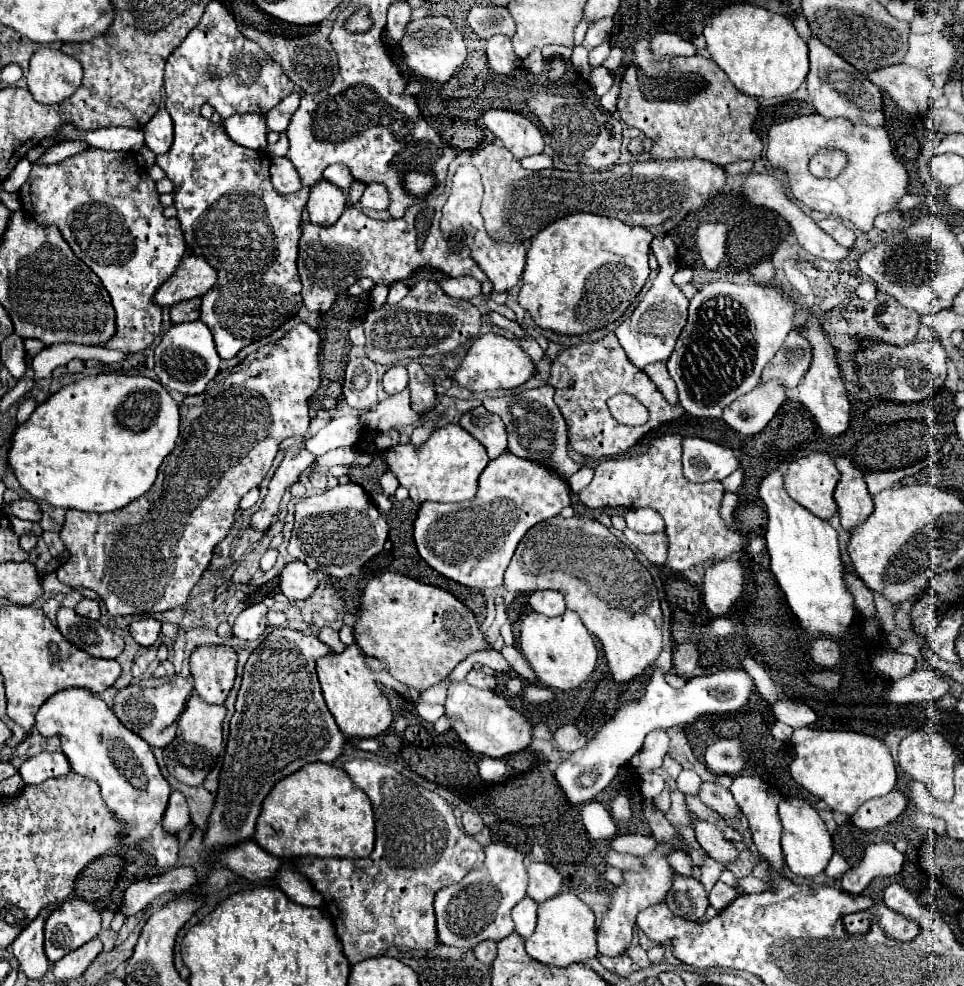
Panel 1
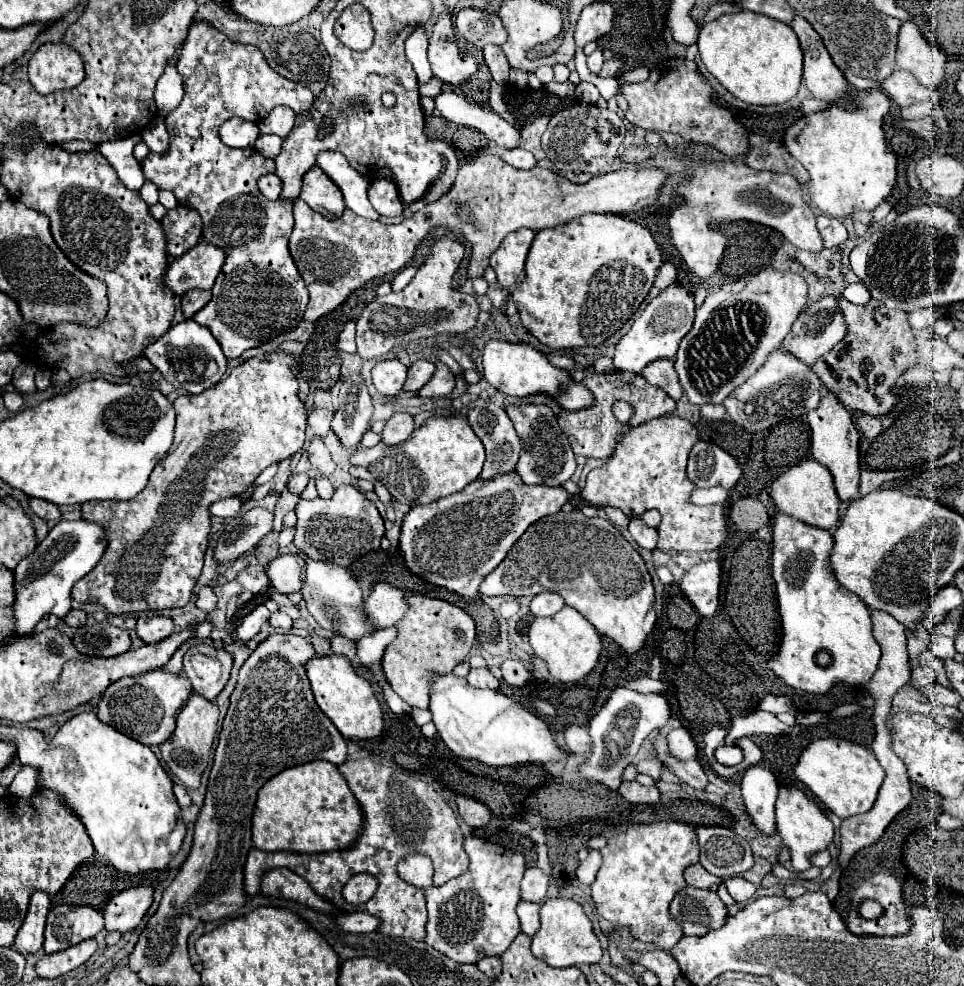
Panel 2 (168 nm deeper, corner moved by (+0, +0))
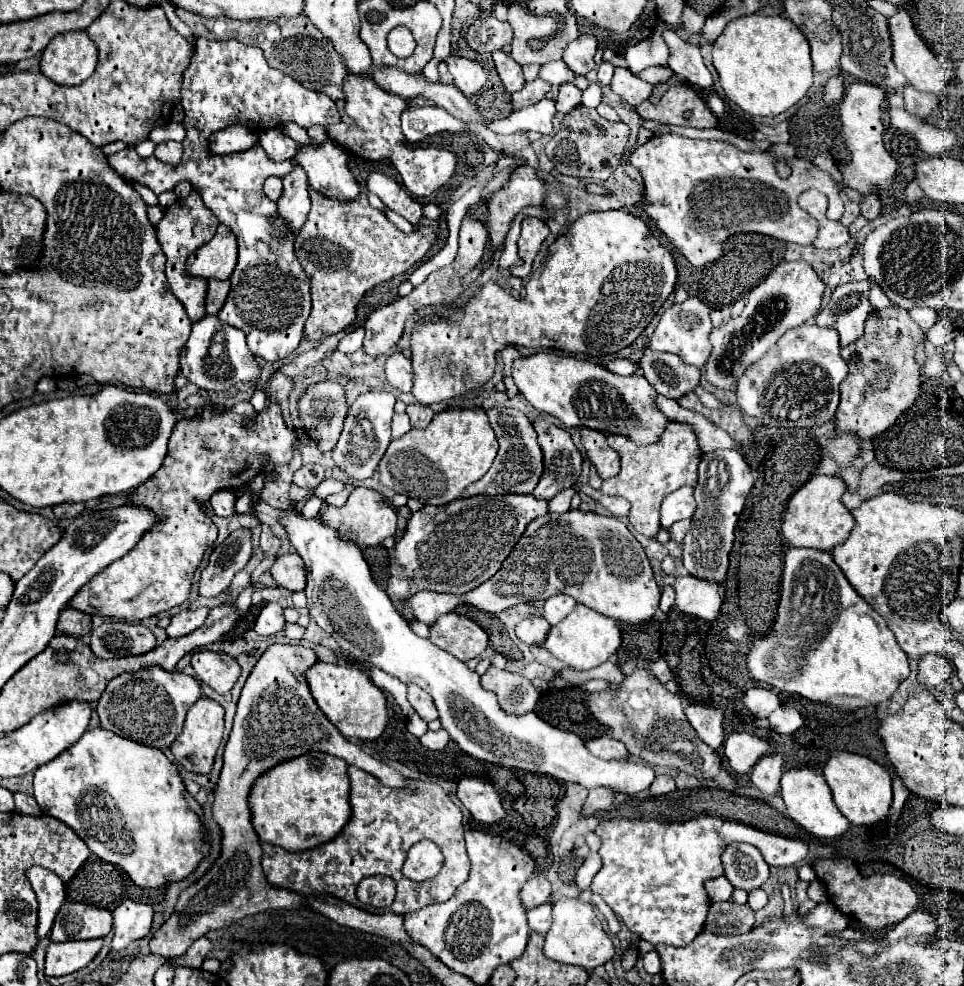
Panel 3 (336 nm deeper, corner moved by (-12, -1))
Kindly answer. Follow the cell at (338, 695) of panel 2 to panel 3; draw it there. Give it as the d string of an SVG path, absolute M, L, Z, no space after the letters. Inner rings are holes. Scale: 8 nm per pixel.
M316 662L304 678L308 680L308 688L312 698L320 706L320 710L328 716L328 720L340 730L344 738L360 738L360 740L374 740L384 732L388 720L386 698L382 690L358 668L348 664L324 664Z

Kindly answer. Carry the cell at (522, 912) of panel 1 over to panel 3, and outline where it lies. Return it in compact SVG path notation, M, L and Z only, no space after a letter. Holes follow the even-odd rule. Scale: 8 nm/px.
M544 904L544 906L536 906L536 908L528 910L528 924L534 932L546 934L552 924L552 906Z

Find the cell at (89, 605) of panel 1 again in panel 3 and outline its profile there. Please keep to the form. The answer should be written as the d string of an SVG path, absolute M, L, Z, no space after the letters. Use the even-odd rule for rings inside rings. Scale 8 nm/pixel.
M66 608L64 612L60 612L60 620L56 628L68 636L84 636L92 630L92 618L74 608Z

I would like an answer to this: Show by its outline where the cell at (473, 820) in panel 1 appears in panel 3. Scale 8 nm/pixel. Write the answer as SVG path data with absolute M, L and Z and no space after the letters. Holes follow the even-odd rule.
M462 776L458 782L458 798L470 810L472 818L482 824L494 824L506 814L498 790L486 778Z

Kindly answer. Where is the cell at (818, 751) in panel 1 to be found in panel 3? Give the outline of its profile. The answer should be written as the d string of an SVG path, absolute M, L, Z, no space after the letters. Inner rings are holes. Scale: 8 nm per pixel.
M840 752L838 756L832 756L826 762L824 776L832 790L834 804L854 826L874 824L888 814L888 810L892 806L892 778L890 778L888 770L882 768L880 764L876 764L874 760L860 756L860 754Z

